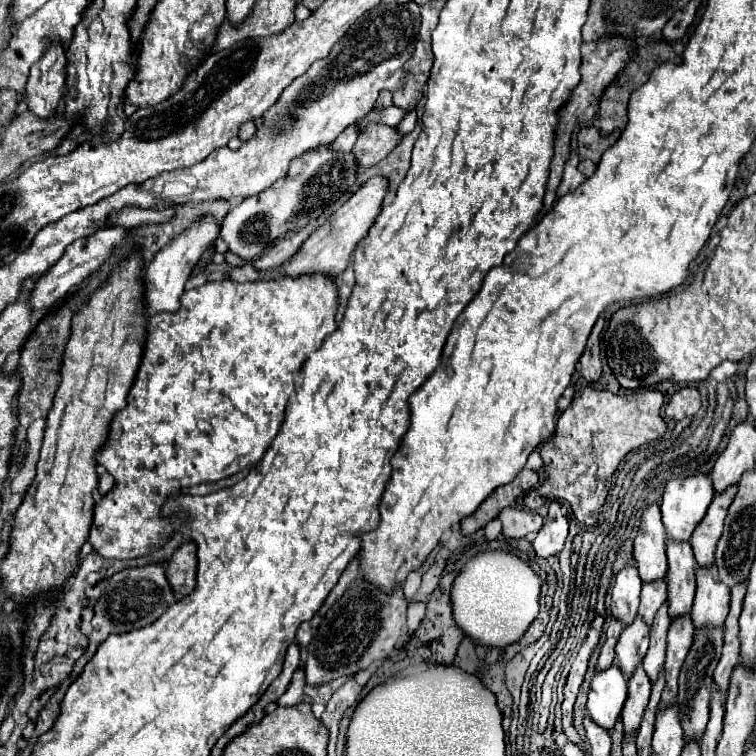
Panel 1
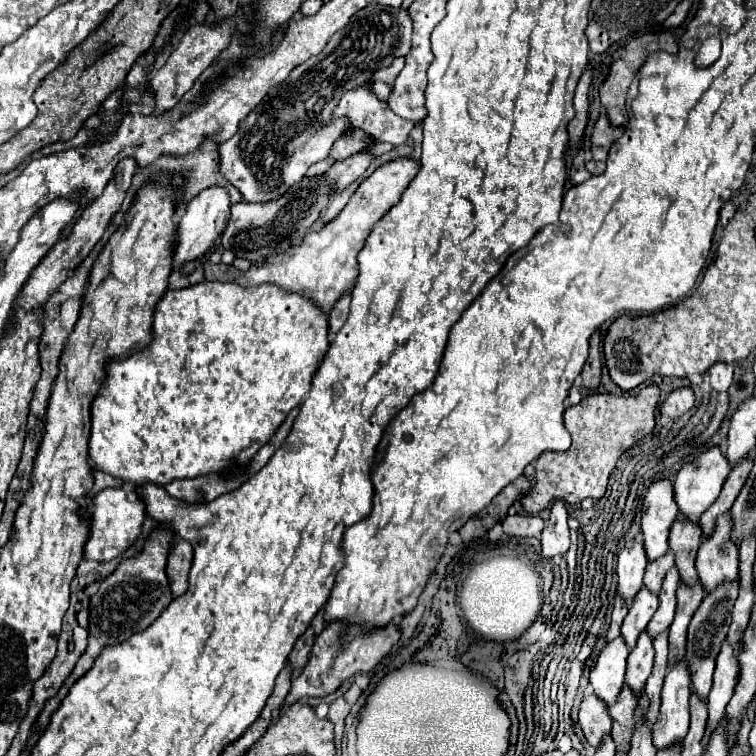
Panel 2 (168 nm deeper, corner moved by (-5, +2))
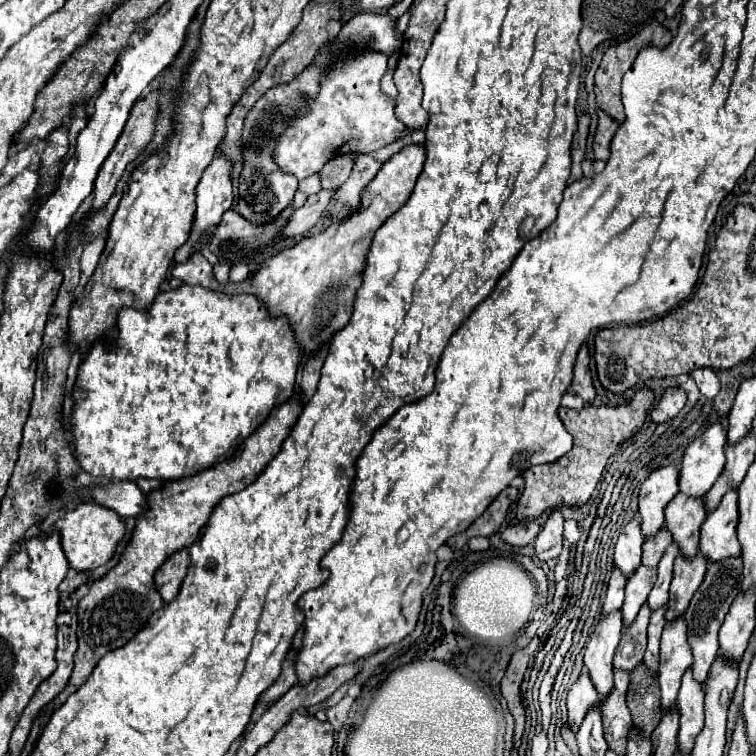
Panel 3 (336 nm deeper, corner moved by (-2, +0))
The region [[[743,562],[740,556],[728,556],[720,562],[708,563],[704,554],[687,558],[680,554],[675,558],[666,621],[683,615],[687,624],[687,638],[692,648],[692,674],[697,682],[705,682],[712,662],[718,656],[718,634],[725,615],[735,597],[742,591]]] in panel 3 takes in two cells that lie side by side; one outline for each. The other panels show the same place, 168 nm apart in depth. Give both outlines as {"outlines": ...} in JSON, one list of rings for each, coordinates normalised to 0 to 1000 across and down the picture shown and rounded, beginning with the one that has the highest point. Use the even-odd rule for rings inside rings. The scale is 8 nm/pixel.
{"outlines":[[[[926,730],[917,738],[899,731],[893,738],[881,821],[892,820],[909,807],[915,787],[930,771],[935,747],[935,738]]],[[[963,735],[952,743],[937,745],[930,771],[925,774],[919,787],[915,787],[909,807],[903,812],[909,825],[910,851],[915,857],[915,892],[922,902],[933,902],[939,881],[950,868],[951,833],[970,794],[981,782],[983,766],[983,743],[979,735]]]]}

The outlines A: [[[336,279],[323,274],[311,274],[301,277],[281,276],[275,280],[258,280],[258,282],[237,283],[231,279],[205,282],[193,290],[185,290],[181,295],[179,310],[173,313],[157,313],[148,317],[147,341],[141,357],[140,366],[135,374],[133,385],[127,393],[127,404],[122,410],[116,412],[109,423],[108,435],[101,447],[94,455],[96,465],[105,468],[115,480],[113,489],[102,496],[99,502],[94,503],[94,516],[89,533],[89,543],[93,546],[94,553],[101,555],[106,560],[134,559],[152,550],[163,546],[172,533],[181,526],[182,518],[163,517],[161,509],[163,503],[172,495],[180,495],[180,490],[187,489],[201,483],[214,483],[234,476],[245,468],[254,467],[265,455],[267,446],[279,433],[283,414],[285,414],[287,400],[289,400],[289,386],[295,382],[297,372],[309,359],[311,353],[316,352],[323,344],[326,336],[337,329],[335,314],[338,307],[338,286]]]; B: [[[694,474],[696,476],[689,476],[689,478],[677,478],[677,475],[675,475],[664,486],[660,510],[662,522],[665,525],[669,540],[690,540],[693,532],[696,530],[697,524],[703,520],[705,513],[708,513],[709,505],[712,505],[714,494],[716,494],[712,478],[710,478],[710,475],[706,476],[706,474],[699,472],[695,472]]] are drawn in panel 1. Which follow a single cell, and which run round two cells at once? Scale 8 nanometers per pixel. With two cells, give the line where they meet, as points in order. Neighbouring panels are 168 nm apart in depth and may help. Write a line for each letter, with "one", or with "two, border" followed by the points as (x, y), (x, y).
A: one
B: one

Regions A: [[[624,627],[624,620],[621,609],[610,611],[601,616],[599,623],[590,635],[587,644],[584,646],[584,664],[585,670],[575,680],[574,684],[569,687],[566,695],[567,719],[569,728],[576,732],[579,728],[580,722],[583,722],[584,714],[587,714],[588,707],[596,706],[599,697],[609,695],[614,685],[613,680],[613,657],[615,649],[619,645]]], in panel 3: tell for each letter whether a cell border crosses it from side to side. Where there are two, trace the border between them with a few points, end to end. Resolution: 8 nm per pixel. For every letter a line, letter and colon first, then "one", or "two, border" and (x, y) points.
A: two, border (585, 669), (592, 683), (600, 696)

